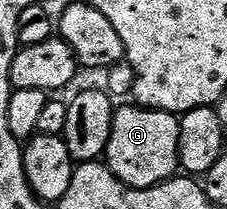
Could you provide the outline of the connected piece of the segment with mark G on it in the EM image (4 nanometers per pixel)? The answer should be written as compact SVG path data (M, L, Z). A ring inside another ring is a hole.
M141 105L119 106L114 113L112 133L106 146L105 162L127 187L154 187L179 170L179 116L172 111L155 111Z

